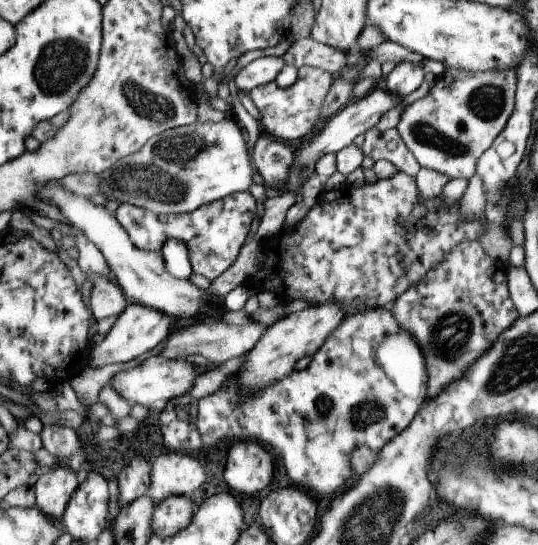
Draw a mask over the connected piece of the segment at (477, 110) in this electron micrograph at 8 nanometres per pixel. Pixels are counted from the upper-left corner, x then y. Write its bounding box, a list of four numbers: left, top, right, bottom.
[396,68,517,178]

